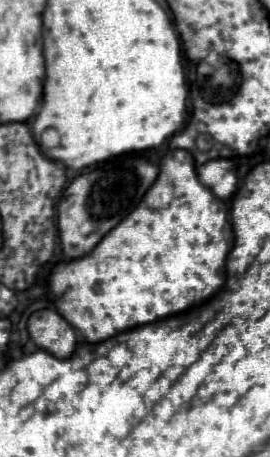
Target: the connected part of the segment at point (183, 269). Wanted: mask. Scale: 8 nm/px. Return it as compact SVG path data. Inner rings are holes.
M169 150L161 160L159 178L147 190L131 216L119 222L99 242L99 248L95 248L91 256L55 266L47 284L47 292L49 298L53 296L59 314L75 330L79 330L81 338L97 344L119 332L171 318L207 302L225 284L225 260L233 244L235 234L229 222L227 204L199 182L193 156L187 150Z

